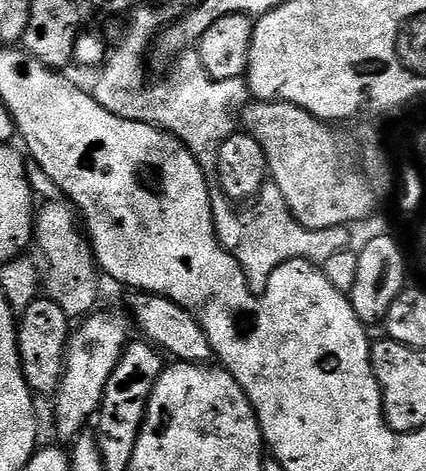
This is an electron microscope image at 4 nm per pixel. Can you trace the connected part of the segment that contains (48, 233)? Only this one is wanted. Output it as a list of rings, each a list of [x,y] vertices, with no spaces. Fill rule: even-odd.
[[[63,199],[52,200],[37,209],[33,226],[35,245],[39,246],[48,266],[44,274],[44,290],[58,304],[69,319],[76,320],[90,314],[100,296],[99,266],[92,251],[91,241],[79,226],[73,207]]]

